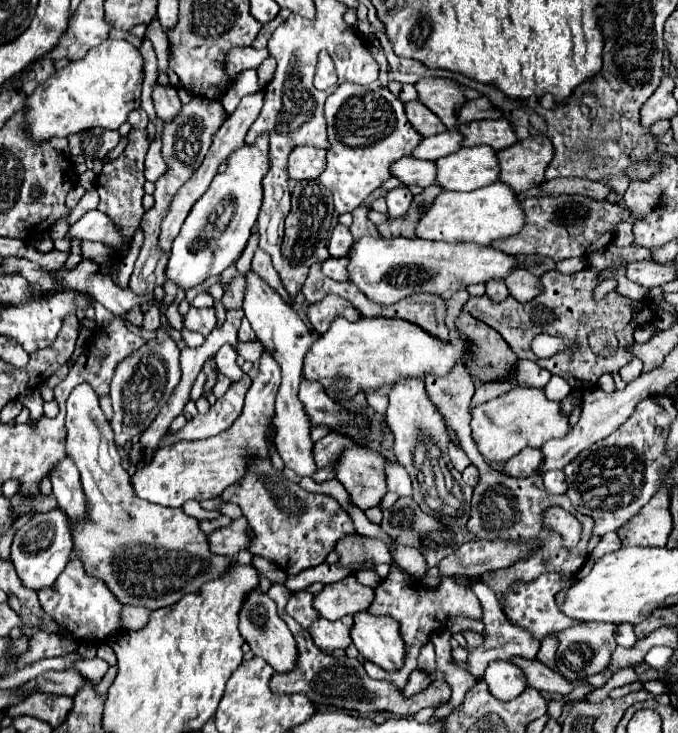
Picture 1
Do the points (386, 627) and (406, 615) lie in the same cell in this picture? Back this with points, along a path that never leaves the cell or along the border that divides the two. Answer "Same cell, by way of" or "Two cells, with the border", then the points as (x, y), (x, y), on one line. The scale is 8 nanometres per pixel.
Two cells, with the border (406, 662), (407, 646), (404, 638), (402, 638), (399, 622), (396, 619), (390, 617), (376, 616), (376, 614), (367, 613), (367, 611)

